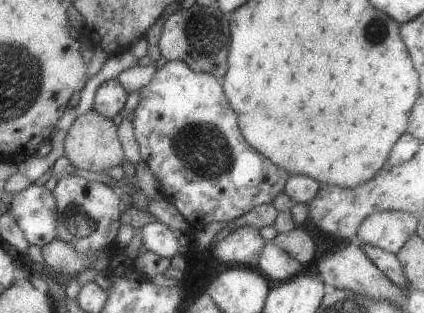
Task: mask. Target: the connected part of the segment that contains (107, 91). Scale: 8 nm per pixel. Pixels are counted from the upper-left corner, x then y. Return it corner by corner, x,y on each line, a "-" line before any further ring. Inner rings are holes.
109,79
97,89
92,109
108,119
124,113
128,92
117,79

